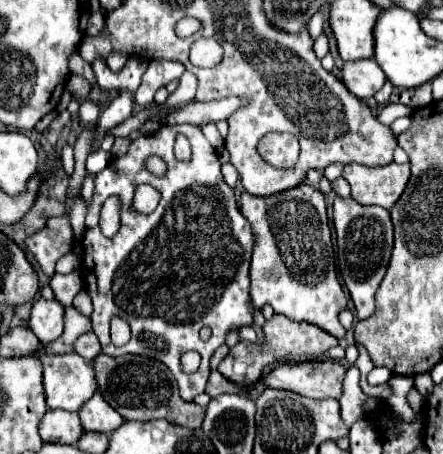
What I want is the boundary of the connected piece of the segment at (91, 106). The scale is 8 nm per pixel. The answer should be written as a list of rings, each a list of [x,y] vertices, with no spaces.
[[[85,100],[80,104],[79,119],[84,125],[93,125],[97,123],[100,115],[100,108],[97,103],[91,100]]]

